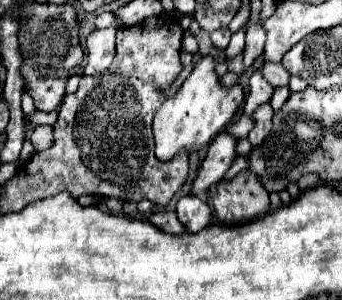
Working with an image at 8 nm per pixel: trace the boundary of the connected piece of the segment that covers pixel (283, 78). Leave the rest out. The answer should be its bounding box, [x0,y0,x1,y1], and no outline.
[261,63,289,87]

